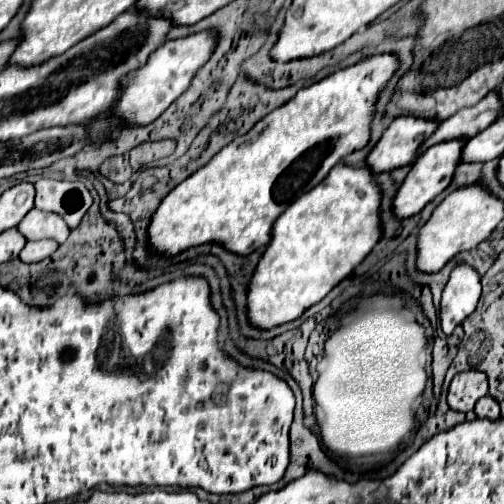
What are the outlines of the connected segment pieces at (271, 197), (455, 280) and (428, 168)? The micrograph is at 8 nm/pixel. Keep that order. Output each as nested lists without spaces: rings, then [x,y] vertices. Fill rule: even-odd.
[[[394,52],[374,54],[322,78],[320,82],[314,82],[312,86],[300,88],[288,104],[282,104],[280,108],[276,108],[276,112],[270,112],[268,116],[264,116],[264,120],[256,122],[252,130],[248,130],[240,138],[234,138],[204,168],[188,176],[188,180],[180,182],[162,200],[148,228],[152,250],[158,254],[174,256],[190,246],[198,246],[204,242],[222,242],[228,250],[246,256],[258,248],[268,246],[278,216],[296,198],[320,184],[320,180],[324,180],[324,176],[328,176],[328,172],[342,158],[346,158],[354,150],[364,148],[370,142],[376,102],[398,66],[400,58]]]
[[[456,264],[450,280],[442,292],[440,306],[440,324],[444,334],[452,334],[452,330],[464,322],[468,314],[474,312],[478,298],[482,292],[480,274],[466,264]]]
[[[454,138],[448,142],[438,142],[436,146],[430,146],[414,164],[410,174],[406,176],[406,180],[402,182],[396,200],[394,200],[394,212],[398,218],[408,218],[418,214],[430,200],[434,200],[442,190],[448,188],[450,180],[454,178],[456,168],[462,162],[462,146],[464,146],[466,138]]]

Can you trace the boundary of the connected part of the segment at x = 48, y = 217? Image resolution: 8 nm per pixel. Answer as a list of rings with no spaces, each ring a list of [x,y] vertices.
[[[32,208],[22,224],[18,226],[20,232],[24,232],[24,236],[28,240],[42,240],[42,238],[52,238],[60,244],[64,244],[64,240],[68,238],[70,234],[70,228],[68,224],[64,222],[62,216],[56,216],[56,212],[44,212],[44,210],[38,210],[38,208]]]

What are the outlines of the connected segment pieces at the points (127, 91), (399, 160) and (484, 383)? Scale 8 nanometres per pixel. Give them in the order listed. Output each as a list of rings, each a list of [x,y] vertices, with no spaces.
[[[208,28],[208,32],[196,32],[186,38],[164,42],[148,60],[148,64],[122,80],[122,98],[120,104],[110,110],[112,114],[122,116],[128,126],[142,126],[156,120],[192,82],[192,76],[212,58],[216,50],[216,30]]]
[[[416,116],[396,118],[382,134],[366,162],[372,172],[386,172],[412,164],[422,142],[440,126],[438,120],[416,120]]]
[[[468,370],[454,376],[448,390],[448,404],[452,410],[474,410],[478,398],[488,394],[488,378],[480,370]]]

